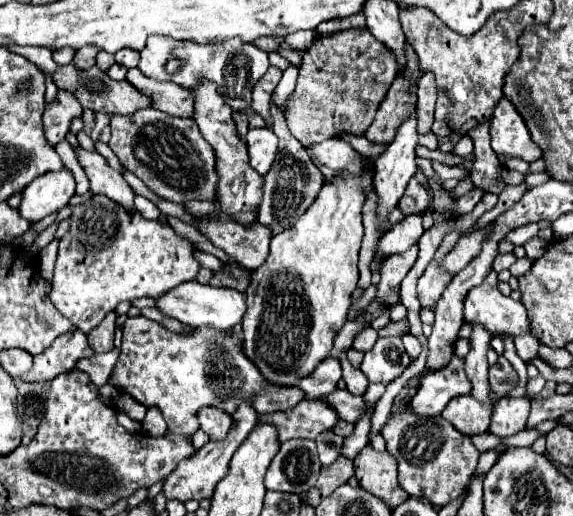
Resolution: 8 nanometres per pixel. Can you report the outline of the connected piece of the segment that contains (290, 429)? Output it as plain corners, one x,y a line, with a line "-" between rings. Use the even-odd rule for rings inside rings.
300,401
294,409
260,415
262,423
272,423
278,431
278,439
288,441
294,437
302,439
316,439
322,431
328,431
336,425
338,417
332,407
324,405
322,401

